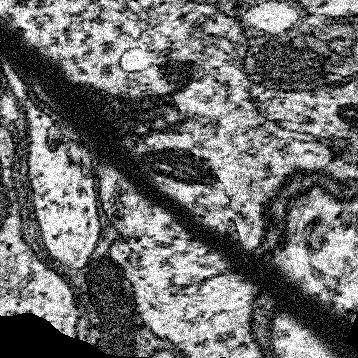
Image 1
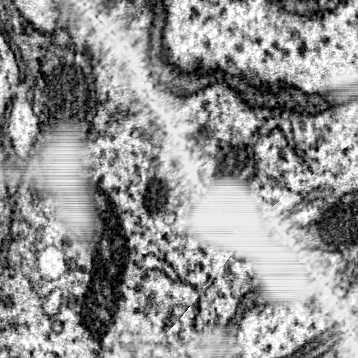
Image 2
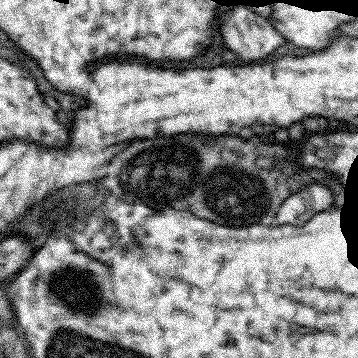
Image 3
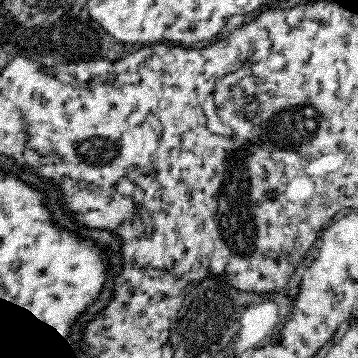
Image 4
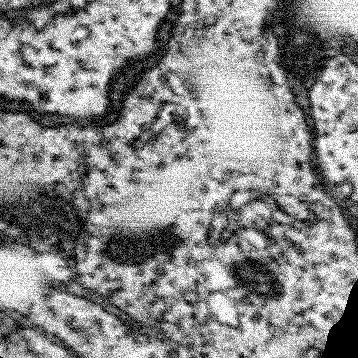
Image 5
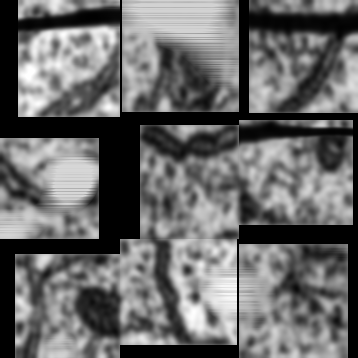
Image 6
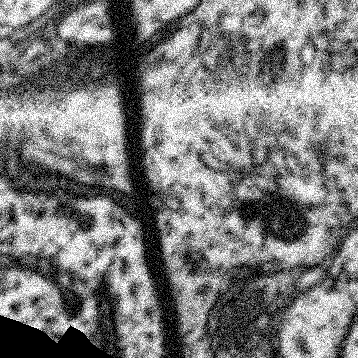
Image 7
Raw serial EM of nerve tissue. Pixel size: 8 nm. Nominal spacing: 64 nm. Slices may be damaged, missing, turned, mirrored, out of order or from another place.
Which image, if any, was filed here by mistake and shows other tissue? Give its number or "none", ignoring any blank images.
3

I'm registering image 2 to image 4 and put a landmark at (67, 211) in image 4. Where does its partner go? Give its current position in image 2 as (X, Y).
(223, 99)

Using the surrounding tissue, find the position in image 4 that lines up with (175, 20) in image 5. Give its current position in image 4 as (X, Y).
(22, 160)

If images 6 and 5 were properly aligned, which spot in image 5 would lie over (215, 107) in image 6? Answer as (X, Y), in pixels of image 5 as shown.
(83, 212)

